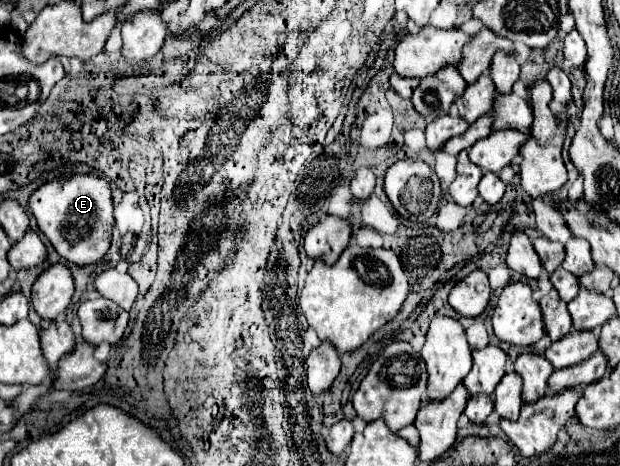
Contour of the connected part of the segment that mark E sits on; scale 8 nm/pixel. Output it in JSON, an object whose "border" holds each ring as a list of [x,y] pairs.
{"border":[[[71,176],[63,182],[47,182],[37,188],[29,200],[39,230],[49,238],[59,256],[77,266],[99,262],[111,244],[113,202],[109,184],[103,178]]]}

